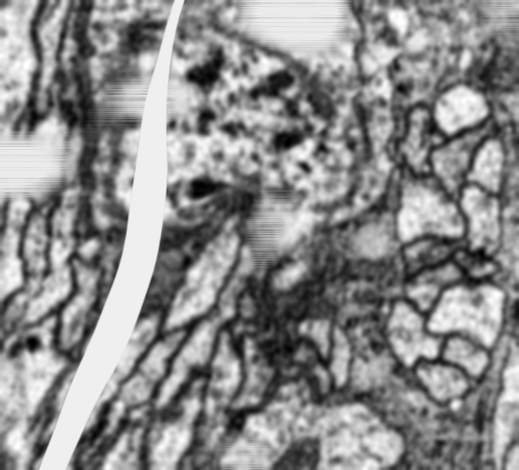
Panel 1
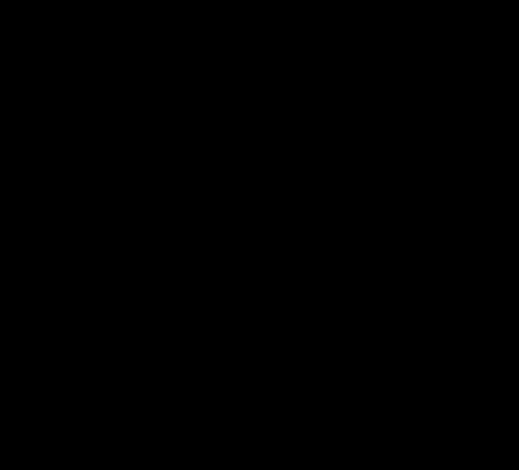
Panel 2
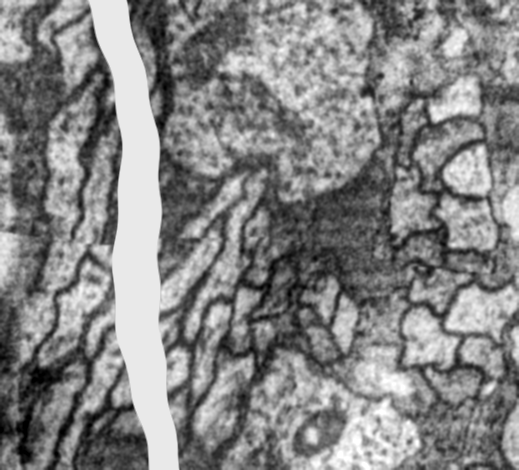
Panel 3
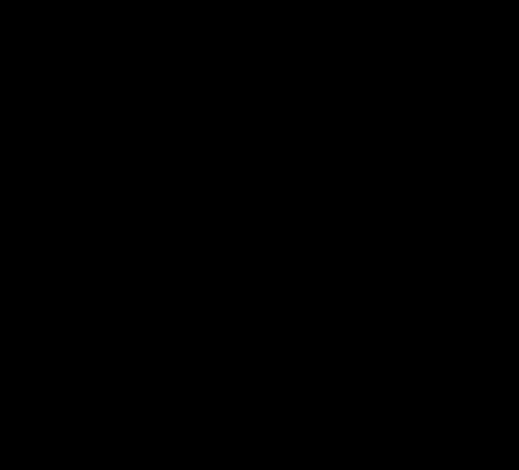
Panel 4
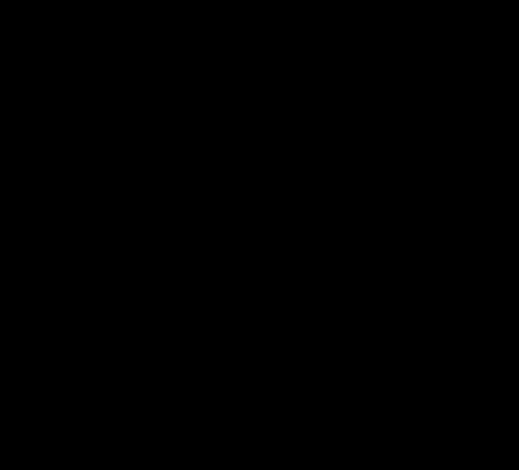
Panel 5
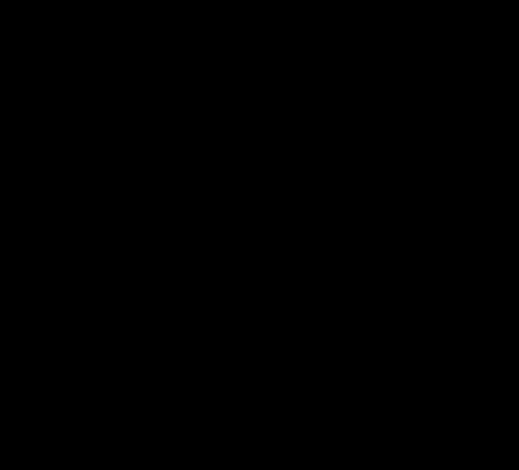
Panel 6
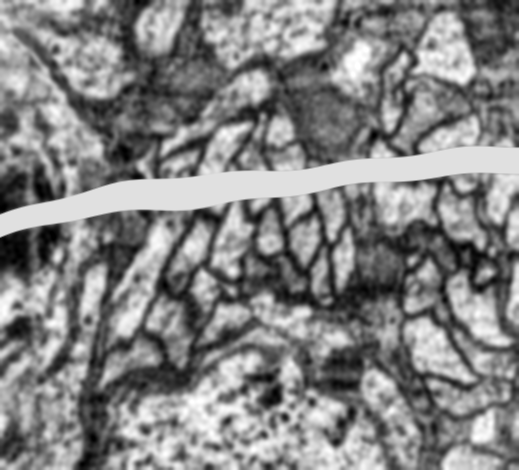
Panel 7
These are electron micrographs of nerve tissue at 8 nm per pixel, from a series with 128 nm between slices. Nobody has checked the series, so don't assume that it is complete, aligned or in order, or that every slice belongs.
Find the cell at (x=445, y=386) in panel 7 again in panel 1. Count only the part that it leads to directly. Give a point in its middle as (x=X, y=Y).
(x=440, y=381)

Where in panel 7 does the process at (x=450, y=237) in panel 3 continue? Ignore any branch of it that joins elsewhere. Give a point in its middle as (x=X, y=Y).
(x=458, y=214)

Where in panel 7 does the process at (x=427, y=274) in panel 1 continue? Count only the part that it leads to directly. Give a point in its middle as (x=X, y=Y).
(x=422, y=291)

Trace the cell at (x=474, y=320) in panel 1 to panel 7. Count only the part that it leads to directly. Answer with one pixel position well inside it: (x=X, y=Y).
(x=478, y=311)

